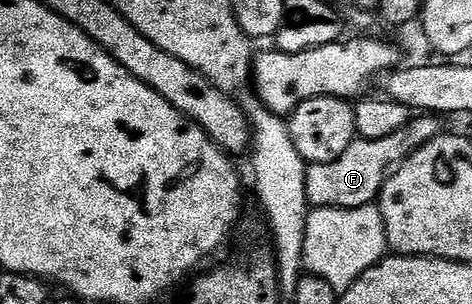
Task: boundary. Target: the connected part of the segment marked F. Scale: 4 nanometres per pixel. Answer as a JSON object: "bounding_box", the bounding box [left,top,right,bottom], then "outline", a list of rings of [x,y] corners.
{"bounding_box":[306,114,443,208],"outline":[[[434,114],[415,115],[396,134],[379,140],[356,138],[336,158],[336,162],[311,164],[306,170],[306,189],[311,208],[359,208],[374,204],[382,195],[382,188],[393,169],[403,164],[416,150],[420,150],[437,136],[443,135],[443,121]]]}

